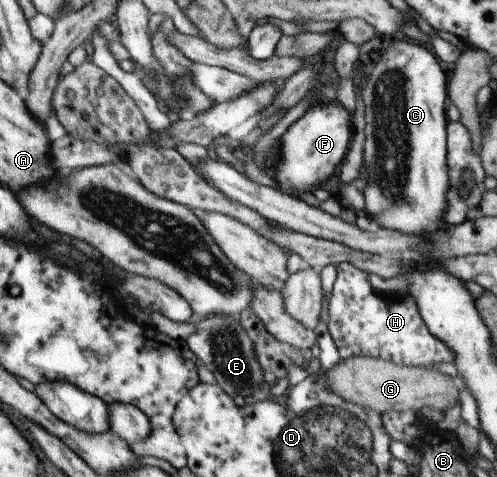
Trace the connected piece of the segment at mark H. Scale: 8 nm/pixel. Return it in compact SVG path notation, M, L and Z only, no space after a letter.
M354 263L337 267L337 278L329 296L330 335L340 360L355 356L381 358L402 366L426 367L429 363L451 363L455 355L446 344L430 334L413 300L380 293L367 282L367 273Z

